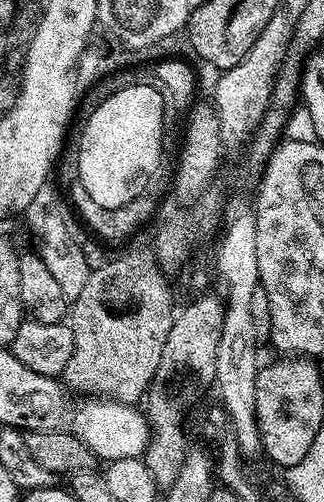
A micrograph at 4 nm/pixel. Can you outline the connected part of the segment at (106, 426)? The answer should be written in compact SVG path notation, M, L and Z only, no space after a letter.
M67 393L59 396L55 425L50 431L70 432L79 436L103 461L121 460L123 457L140 458L144 454L149 439L149 427L146 416L136 406L110 399L83 399L80 400L81 403L73 405L71 398Z

